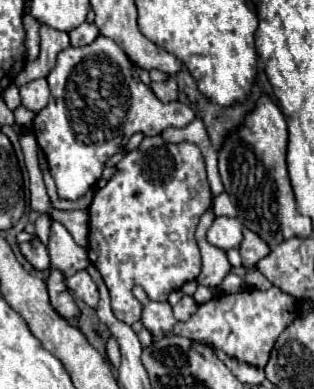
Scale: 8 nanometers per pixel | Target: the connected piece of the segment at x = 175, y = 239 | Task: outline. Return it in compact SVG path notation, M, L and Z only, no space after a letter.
M145 137L141 141L141 145L127 153L119 163L117 163L117 171L115 175L111 177L111 181L99 189L93 197L93 203L89 207L89 245L87 245L87 251L89 251L89 259L91 263L99 269L109 293L111 293L111 305L113 305L113 311L115 311L115 317L127 325L135 323L141 319L141 311L143 311L143 305L135 299L133 295L133 287L139 285L145 289L149 301L167 301L169 293L181 289L187 281L193 281L199 271L201 271L201 253L199 253L199 247L197 247L197 241L195 241L195 229L197 229L197 223L199 223L199 217L203 215L203 211L207 211L207 207L211 205L211 191L209 191L209 183L207 183L207 173L205 173L205 161L203 161L203 155L199 151L197 145L193 143L177 143L177 145L171 145L167 141L163 141L163 137Z

